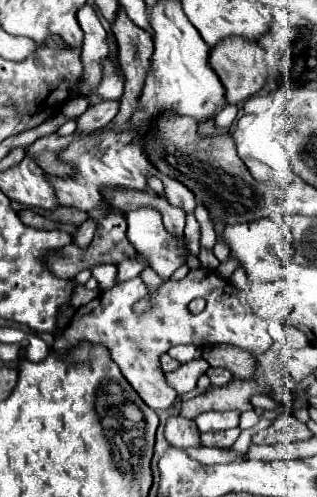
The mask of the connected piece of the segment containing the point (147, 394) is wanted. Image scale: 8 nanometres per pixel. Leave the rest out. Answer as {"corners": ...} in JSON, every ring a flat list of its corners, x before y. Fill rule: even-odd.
{"corners":[[208,268,191,269,180,281,167,280,160,290,152,292,152,306,144,314,136,314,132,304,148,296,148,286,140,278,132,278,116,285,116,288,100,294,96,300,80,306,68,328,62,330,52,346,58,356,68,354,70,348,80,342,102,344,110,352,110,358,118,364,122,376,138,392,138,396,152,410,166,410,174,404,176,392,162,380,164,372,158,368,158,358,172,346,196,344,198,348,208,348,216,344,236,346,254,356,264,354,272,346,272,338,266,330,266,322,254,314,244,302,238,288,224,280,216,270],[203,298,206,308,200,314,190,314,187,306,192,300]]}

